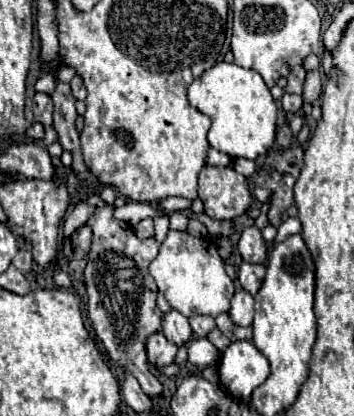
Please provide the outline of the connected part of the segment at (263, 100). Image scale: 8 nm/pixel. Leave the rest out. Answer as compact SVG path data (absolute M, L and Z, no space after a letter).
M225 61L217 63L191 83L189 103L201 113L209 115L211 129L207 139L211 147L233 159L259 159L265 157L267 151L275 145L277 105L265 81L253 69L243 69L235 63Z

